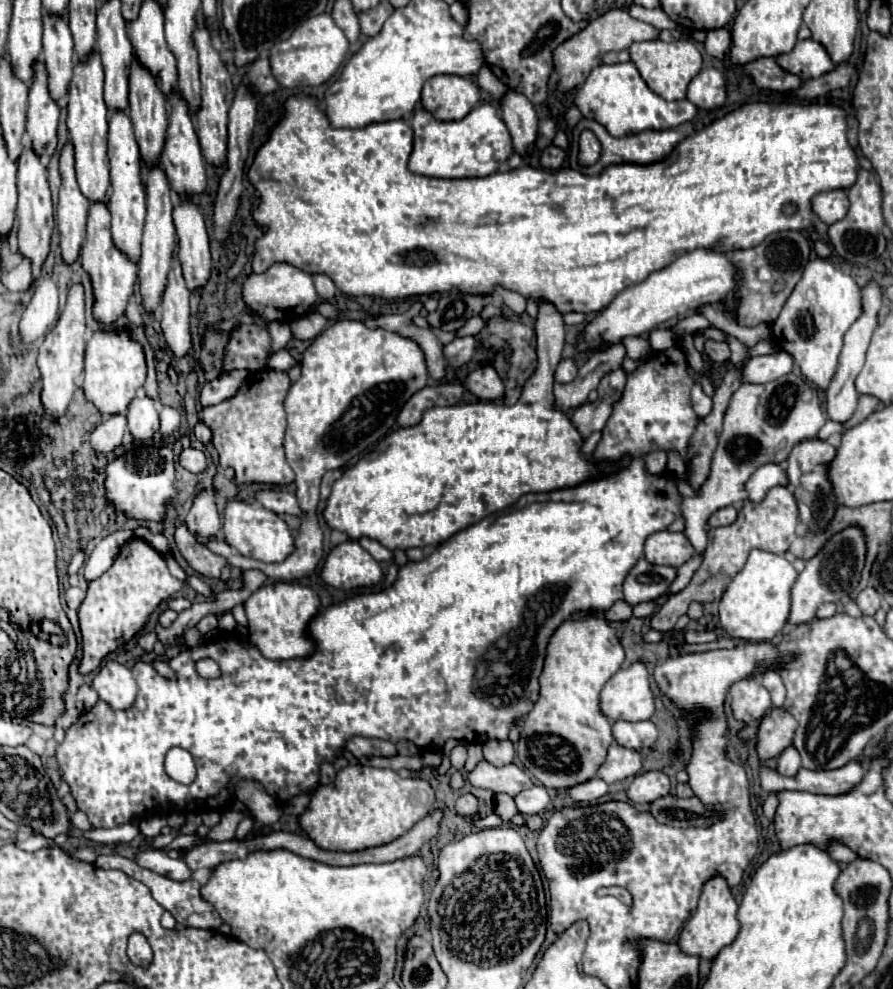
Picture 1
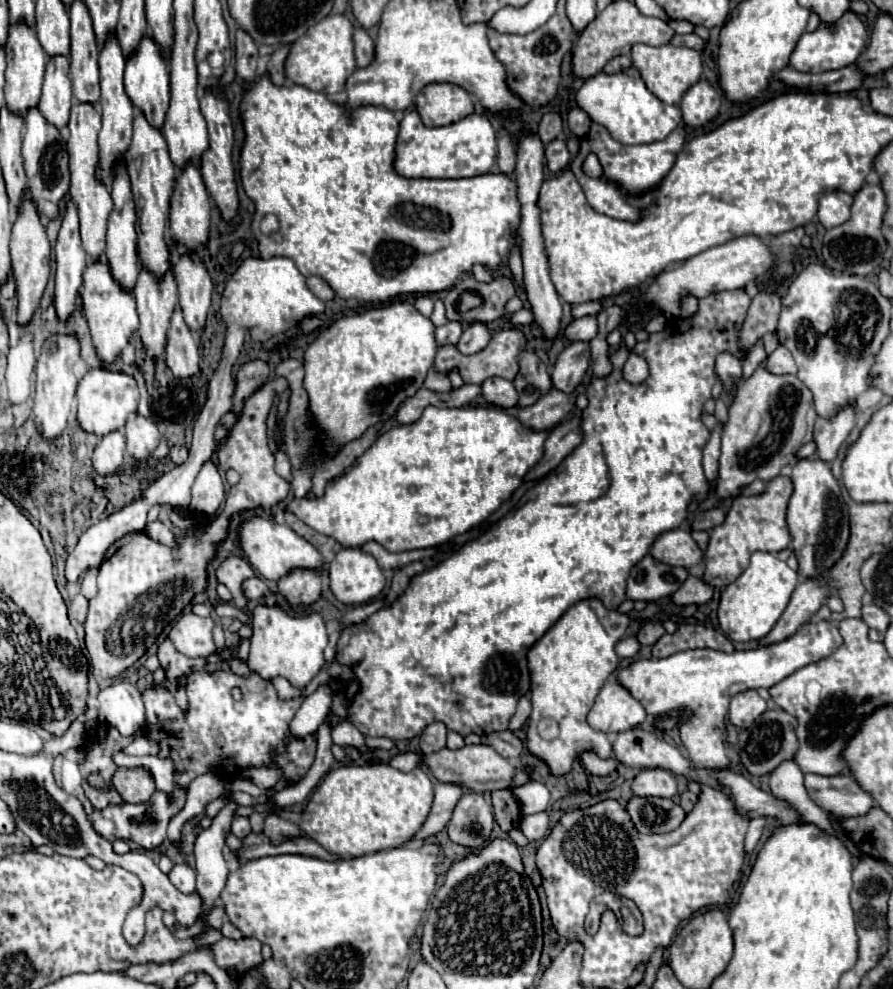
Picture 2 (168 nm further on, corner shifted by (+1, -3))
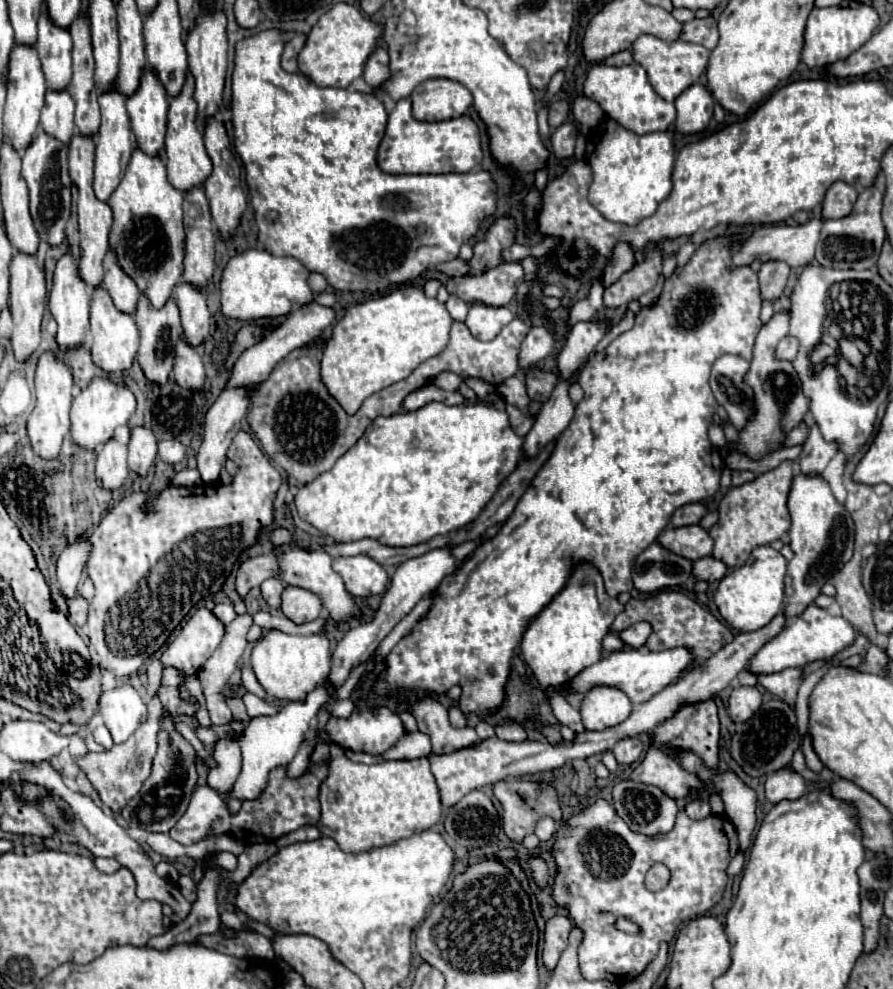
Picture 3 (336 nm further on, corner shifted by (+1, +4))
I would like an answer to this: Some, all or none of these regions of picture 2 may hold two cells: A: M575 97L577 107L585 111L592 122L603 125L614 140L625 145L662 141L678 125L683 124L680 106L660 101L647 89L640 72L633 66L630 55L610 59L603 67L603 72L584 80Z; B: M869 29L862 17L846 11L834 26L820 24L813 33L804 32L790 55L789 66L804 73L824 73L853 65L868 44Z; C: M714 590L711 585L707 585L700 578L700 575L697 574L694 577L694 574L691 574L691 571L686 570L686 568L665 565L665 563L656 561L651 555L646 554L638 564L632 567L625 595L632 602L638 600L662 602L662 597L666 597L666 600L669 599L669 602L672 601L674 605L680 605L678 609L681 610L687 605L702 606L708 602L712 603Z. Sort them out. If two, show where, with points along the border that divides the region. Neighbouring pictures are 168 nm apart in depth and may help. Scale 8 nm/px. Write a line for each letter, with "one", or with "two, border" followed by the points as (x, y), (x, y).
A: two, border (632, 66), (618, 72), (603, 72)
B: one
C: two, border (690, 573), (680, 587), (669, 599)

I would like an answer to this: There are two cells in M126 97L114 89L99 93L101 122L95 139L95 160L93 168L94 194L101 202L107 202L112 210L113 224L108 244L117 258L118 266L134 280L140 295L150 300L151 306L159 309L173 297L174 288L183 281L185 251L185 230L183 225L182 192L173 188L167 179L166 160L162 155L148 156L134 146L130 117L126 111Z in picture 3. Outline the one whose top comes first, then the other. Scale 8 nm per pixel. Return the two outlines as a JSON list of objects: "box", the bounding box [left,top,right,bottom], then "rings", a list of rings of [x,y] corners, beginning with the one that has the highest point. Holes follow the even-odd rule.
[{"box":[93,89,135,202],"rings":[[[114,89],[110,92],[99,93],[101,122],[95,139],[95,160],[93,168],[94,194],[101,202],[107,202],[114,190],[118,188],[127,170],[127,164],[135,150],[130,117],[126,111],[126,97]]]},{"box":[107,147,185,309],"rings":[[[135,147],[127,170],[107,203],[112,210],[113,224],[108,244],[118,266],[134,280],[140,295],[159,309],[173,297],[174,288],[183,281],[185,230],[182,192],[167,179],[166,160],[162,155],[148,156]]]}]

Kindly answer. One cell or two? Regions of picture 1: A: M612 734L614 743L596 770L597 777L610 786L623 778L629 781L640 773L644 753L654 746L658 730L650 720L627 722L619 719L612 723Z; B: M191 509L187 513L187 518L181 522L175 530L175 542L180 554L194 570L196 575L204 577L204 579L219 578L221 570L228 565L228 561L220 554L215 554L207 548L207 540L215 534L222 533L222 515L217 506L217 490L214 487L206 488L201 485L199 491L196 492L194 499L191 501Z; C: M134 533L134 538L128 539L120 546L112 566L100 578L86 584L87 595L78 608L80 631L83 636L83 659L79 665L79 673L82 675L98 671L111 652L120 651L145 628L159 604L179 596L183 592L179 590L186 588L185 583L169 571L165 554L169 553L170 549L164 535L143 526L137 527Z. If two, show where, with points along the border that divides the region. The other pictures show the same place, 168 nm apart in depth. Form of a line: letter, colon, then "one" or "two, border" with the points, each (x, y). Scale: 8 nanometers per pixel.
A: two, border (614, 743), (629, 748), (644, 752)
B: two, border (184, 521), (186, 527), (196, 538), (205, 544)
C: two, border (135, 537), (142, 537), (164, 555)

